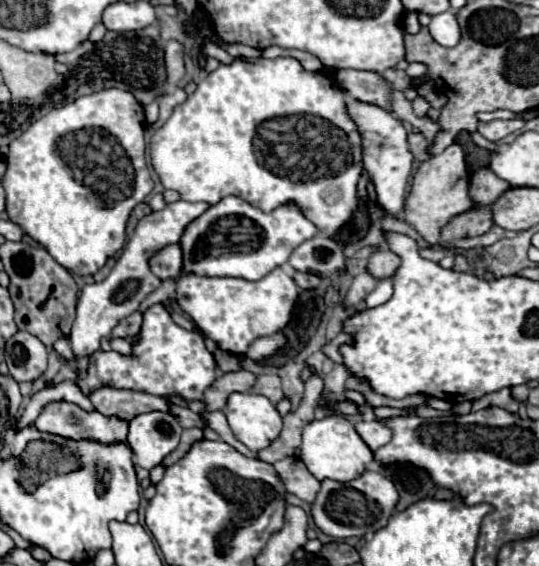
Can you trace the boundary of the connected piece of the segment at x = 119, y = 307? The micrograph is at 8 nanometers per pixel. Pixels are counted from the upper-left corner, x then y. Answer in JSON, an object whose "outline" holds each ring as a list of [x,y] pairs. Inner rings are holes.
{"outline":[[[180,199],[176,203],[168,203],[162,211],[150,213],[144,219],[140,219],[136,231],[132,233],[132,241],[128,239],[128,243],[126,243],[120,259],[116,261],[114,269],[110,271],[110,275],[104,281],[86,285],[80,291],[78,307],[76,307],[76,321],[72,325],[72,333],[70,333],[70,345],[78,357],[96,353],[100,349],[100,341],[106,339],[110,335],[110,331],[122,319],[126,319],[128,315],[138,311],[138,307],[146,295],[150,295],[152,291],[156,291],[160,287],[160,279],[150,271],[148,259],[160,247],[178,243],[184,227],[192,219],[196,219],[200,213],[204,213],[206,209],[208,209],[208,203],[190,203],[190,201]]]}

